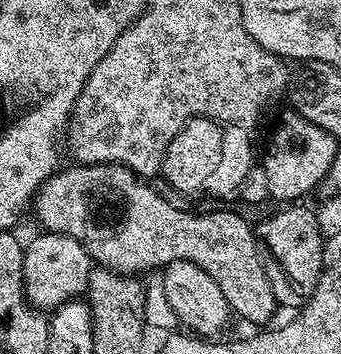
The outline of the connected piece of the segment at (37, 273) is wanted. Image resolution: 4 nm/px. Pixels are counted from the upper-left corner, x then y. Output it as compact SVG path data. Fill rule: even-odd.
M49 232L39 235L39 238L31 240L30 246L28 242L22 255L22 287L31 306L50 312L56 306L85 295L92 263L76 240Z

